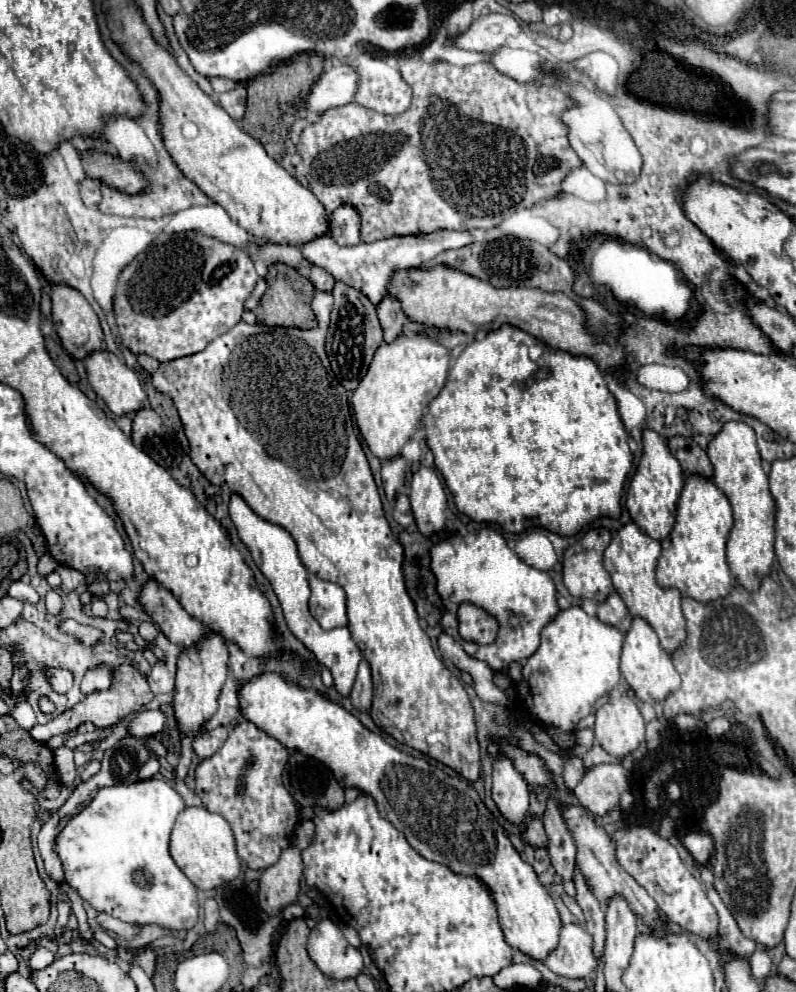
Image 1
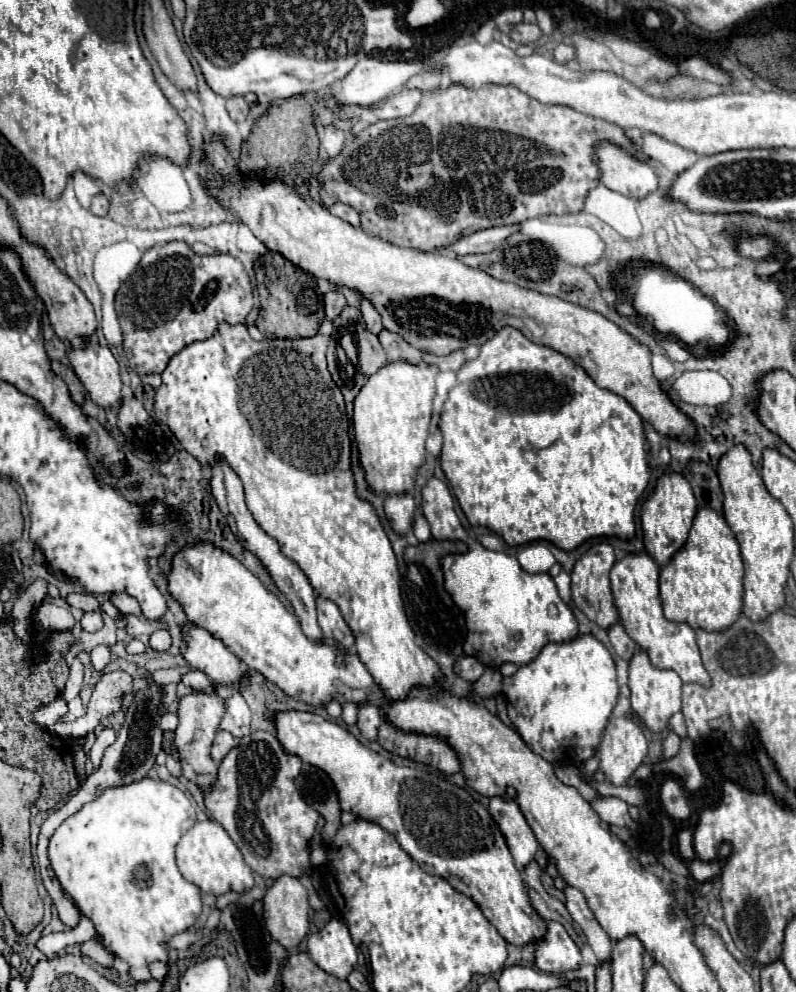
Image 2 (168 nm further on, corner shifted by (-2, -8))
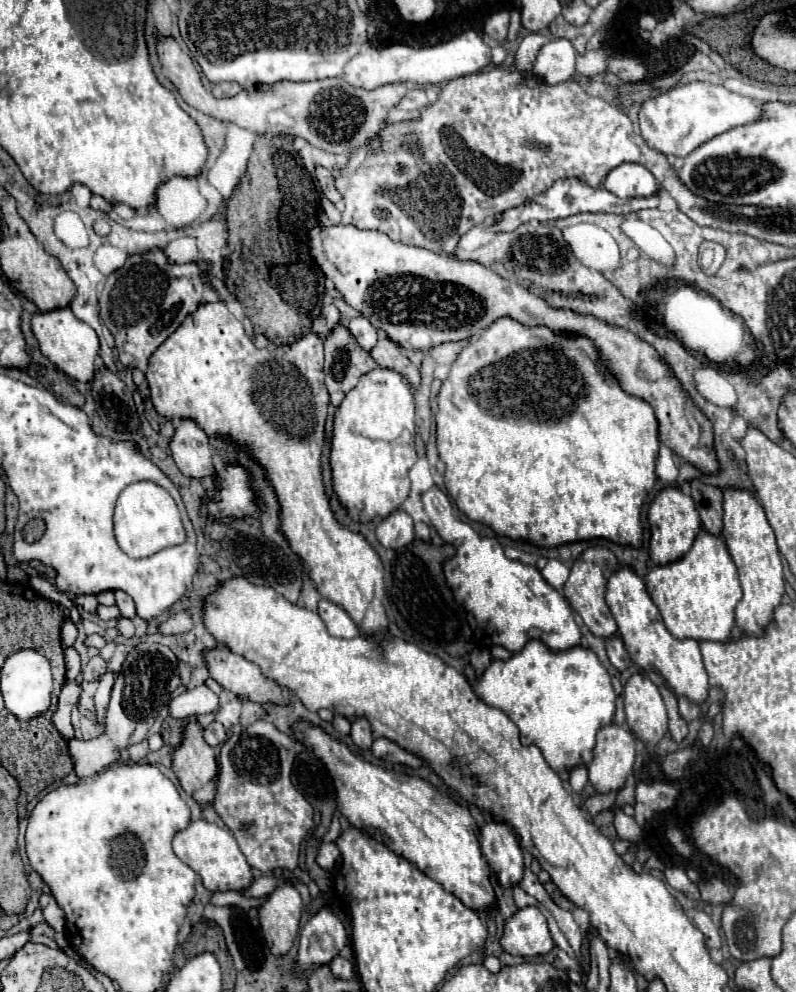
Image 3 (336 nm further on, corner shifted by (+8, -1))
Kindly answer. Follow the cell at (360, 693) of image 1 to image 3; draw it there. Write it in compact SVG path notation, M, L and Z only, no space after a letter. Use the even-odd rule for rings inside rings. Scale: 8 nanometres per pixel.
M359 716L359 718L353 720L351 738L353 738L353 742L355 742L361 750L371 748L371 744L373 744L373 732L371 732L371 724L369 724L367 718Z

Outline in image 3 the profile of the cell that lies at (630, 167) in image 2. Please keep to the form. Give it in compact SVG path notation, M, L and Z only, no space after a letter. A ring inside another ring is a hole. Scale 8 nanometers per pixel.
M625 164L613 168L607 176L603 186L617 194L619 198L633 198L633 196L651 196L659 190L653 174L641 164Z

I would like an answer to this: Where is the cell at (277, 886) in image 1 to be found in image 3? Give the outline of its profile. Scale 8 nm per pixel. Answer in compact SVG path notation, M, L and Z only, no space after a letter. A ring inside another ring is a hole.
M293 884L277 886L259 908L259 924L269 950L283 956L291 950L299 932L301 896Z

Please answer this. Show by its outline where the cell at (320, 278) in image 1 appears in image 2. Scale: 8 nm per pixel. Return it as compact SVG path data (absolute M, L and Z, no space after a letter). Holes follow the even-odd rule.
M331 291L331 293L327 293L327 295L325 295L325 317L327 317L329 321L337 319L345 305L347 305L347 301L345 301L345 297L343 297L341 291Z

